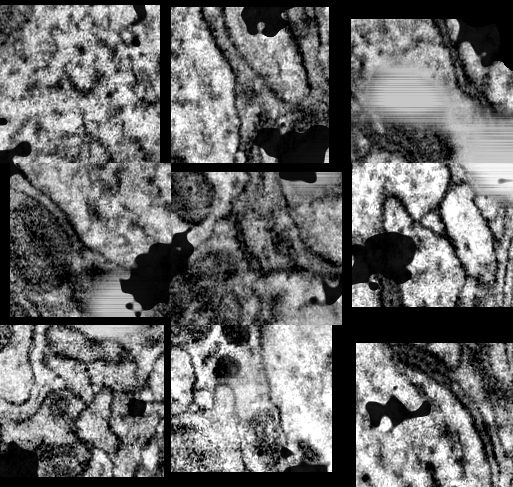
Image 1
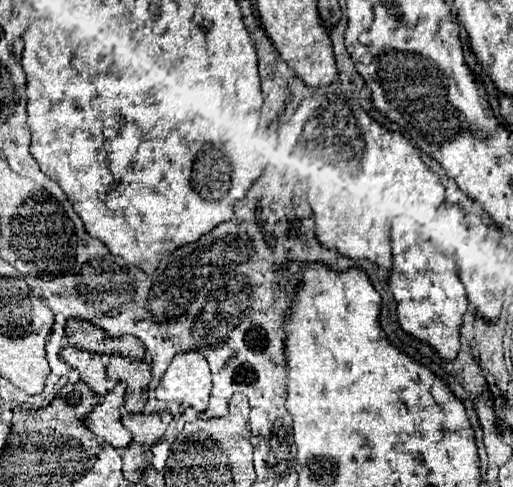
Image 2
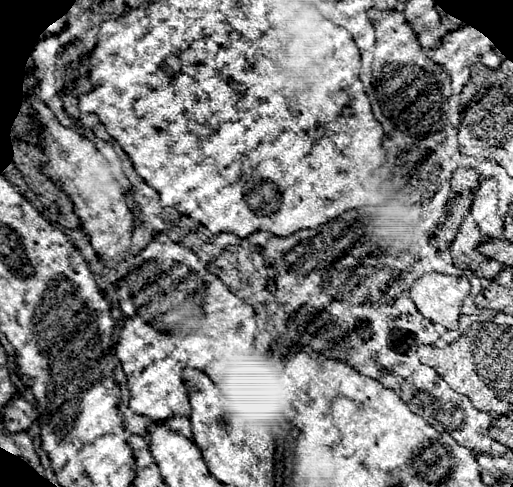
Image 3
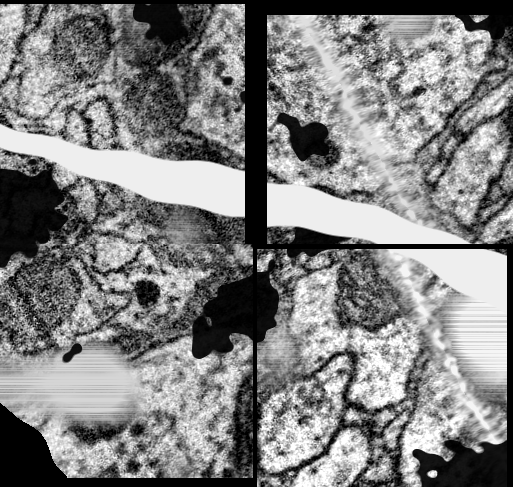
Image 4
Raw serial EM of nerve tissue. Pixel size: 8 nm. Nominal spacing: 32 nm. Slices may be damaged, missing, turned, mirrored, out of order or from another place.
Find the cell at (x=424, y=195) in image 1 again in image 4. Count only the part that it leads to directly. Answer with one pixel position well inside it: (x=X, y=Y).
(x=367, y=305)

